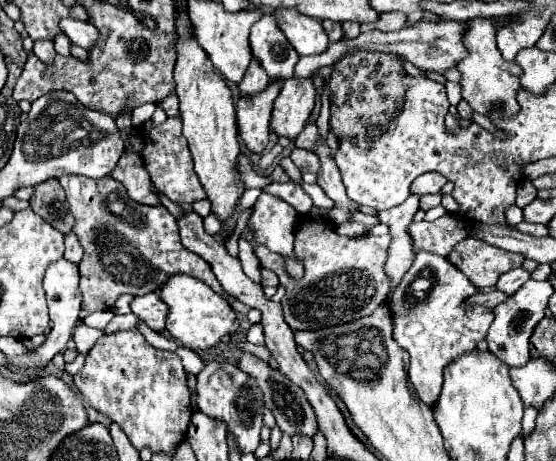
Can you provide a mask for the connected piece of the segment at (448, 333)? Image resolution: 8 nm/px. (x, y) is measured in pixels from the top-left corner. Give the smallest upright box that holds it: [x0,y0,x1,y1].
[390,251,492,405]

